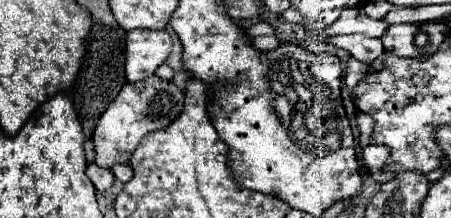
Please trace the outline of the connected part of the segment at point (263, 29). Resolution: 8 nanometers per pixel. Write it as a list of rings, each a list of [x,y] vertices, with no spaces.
[[[263,21],[253,23],[253,25],[247,29],[247,35],[249,35],[249,37],[257,37],[257,35],[273,35],[273,33],[275,33],[273,27],[271,27],[269,23],[263,23]]]

